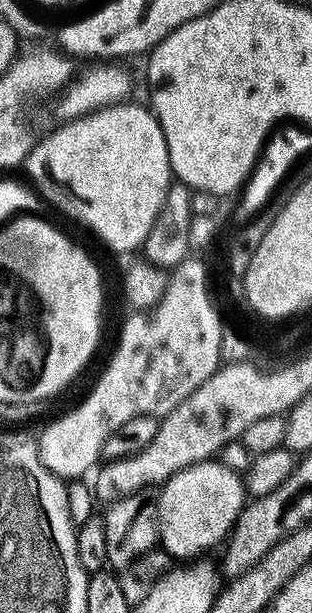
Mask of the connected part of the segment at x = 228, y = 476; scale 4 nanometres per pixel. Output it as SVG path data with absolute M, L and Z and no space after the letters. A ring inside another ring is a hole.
M218 460L177 472L159 490L159 542L175 560L195 560L230 535L245 505L245 482Z

